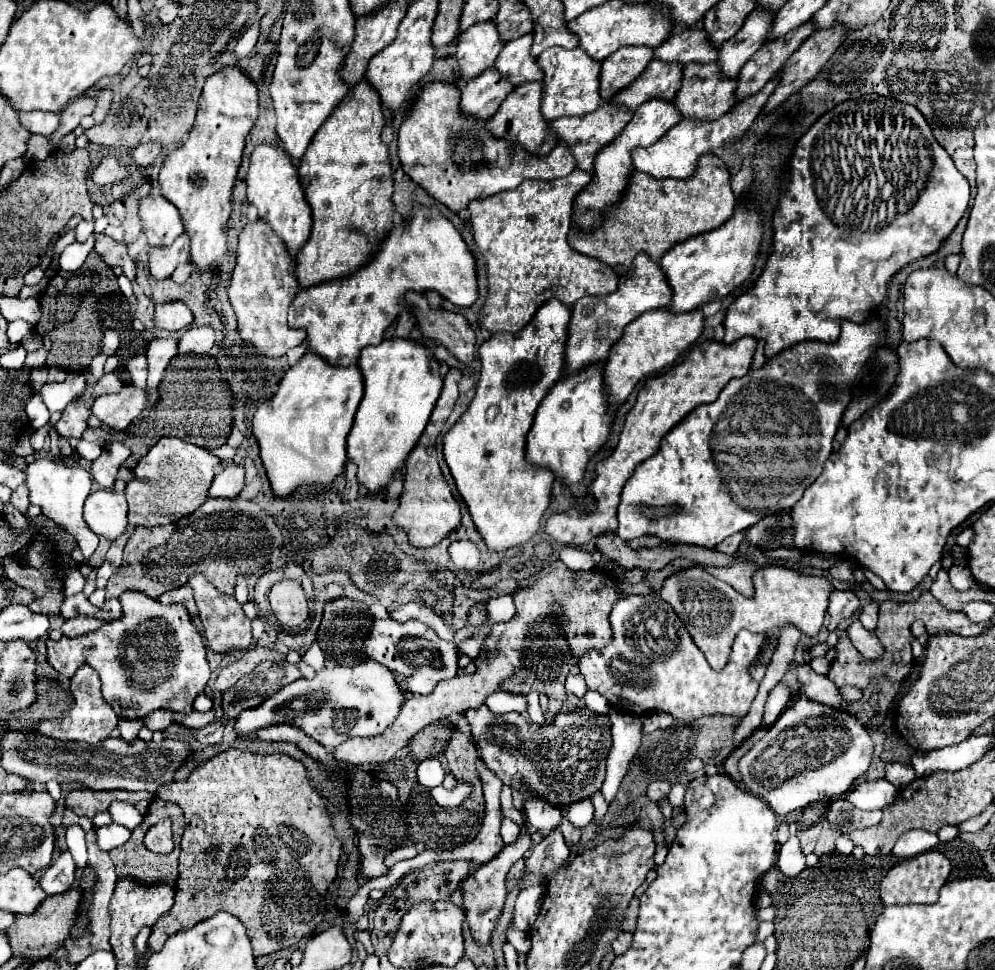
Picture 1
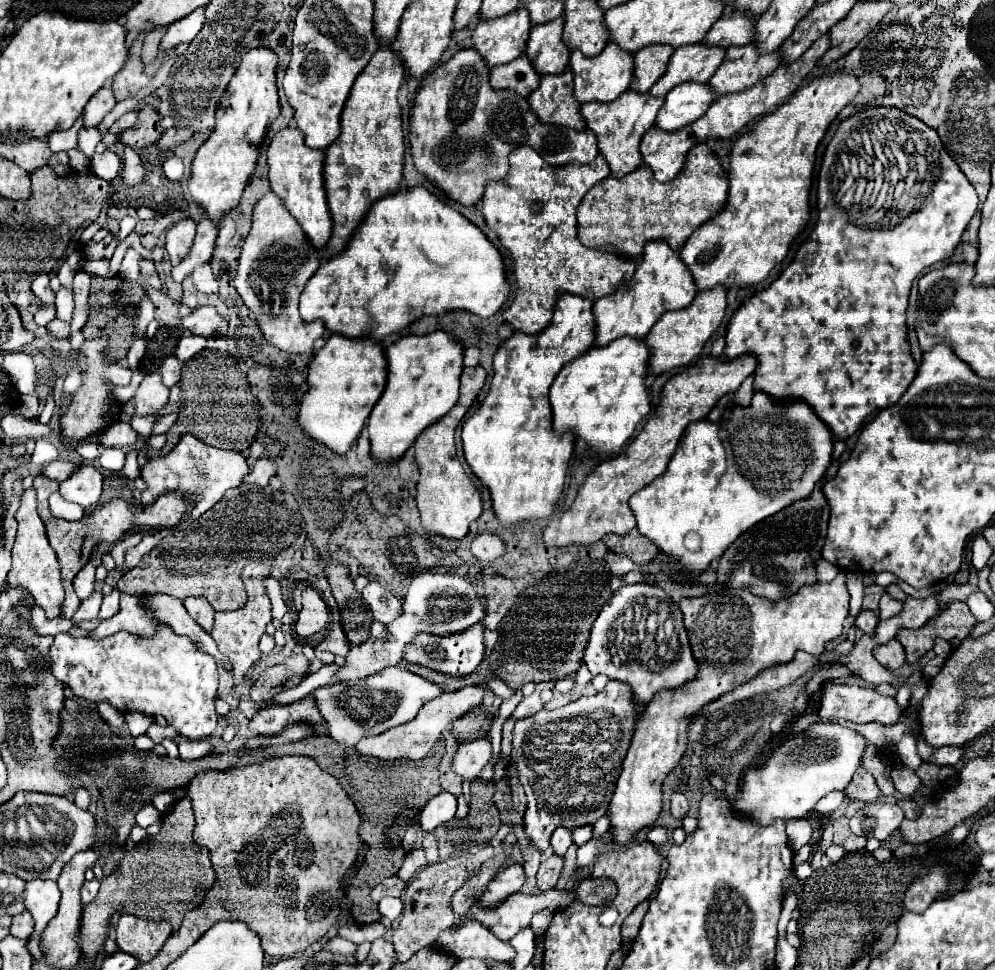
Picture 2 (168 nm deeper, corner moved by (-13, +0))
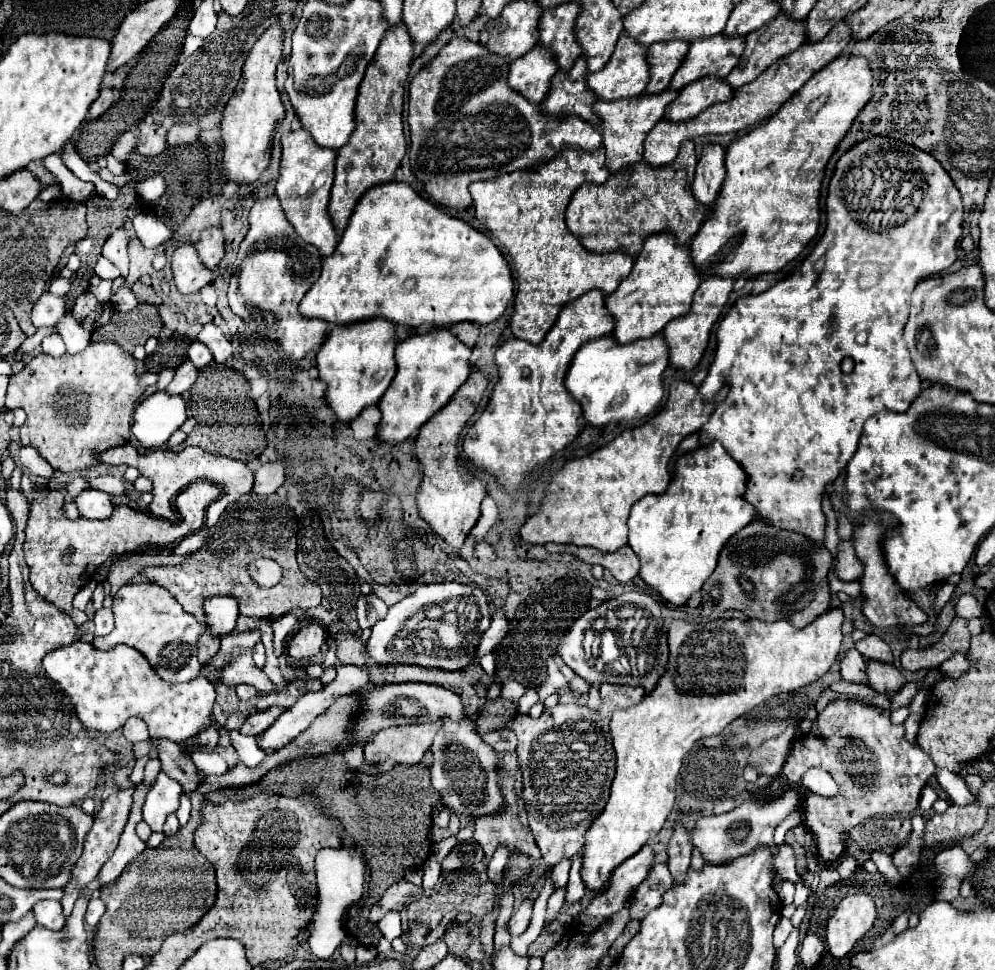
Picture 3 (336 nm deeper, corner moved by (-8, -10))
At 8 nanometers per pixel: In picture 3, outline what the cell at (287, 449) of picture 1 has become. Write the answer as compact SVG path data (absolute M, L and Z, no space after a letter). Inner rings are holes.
M374 319L362 327L346 327L346 331L330 331L328 339L316 355L318 379L326 383L326 405L336 415L338 423L352 423L366 407L376 405L396 375L394 361L394 327Z

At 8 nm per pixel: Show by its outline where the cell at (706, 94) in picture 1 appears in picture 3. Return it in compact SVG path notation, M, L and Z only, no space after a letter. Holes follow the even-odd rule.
M778 15L778 17L770 23L770 27L762 27L762 29L750 33L750 35L746 37L744 53L742 53L738 65L736 65L736 67L732 69L732 73L726 77L726 83L736 89L736 87L742 87L742 85L754 81L762 71L766 71L766 69L768 69L772 63L776 63L780 57L786 57L786 55L790 55L792 51L796 51L796 49L802 45L802 39L804 39L804 35L802 35L802 23L794 23L794 21L788 21L784 15ZM772 29L776 29L776 33L764 37L764 33L766 33L766 31L772 31Z

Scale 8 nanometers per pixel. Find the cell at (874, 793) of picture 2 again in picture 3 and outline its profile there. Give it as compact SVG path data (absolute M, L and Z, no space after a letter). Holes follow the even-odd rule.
M836 699L830 701L828 707L818 715L818 729L822 733L822 737L826 739L826 743L820 743L818 739L800 739L794 743L780 775L786 779L786 783L782 781L774 781L768 787L768 795L776 795L778 791L786 789L788 785L796 785L798 779L802 777L802 773L806 773L810 767L822 767L826 771L830 771L830 775L834 775L840 791L834 797L822 797L822 795L806 795L804 799L804 823L810 827L810 831L816 837L818 843L818 855L824 861L834 861L842 855L846 843L844 843L844 833L848 829L852 829L854 825L862 823L868 817L900 817L900 815L912 815L918 809L918 799L920 799L920 791L926 785L928 777L934 775L936 767L932 763L932 759L918 747L910 745L904 739L904 727L896 727L890 723L890 711L888 709L880 709L876 705L866 705L858 699Z

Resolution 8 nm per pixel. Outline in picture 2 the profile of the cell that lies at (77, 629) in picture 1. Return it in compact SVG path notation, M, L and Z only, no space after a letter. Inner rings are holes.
M121 593L119 613L115 617L107 619L107 621L101 621L101 625L95 631L91 631L91 637L93 639L103 639L103 637L115 635L121 629L125 629L129 633L135 633L139 637L155 635L155 631L159 627L159 621L149 617L149 613L145 611L145 607L141 603L141 597L143 595Z

